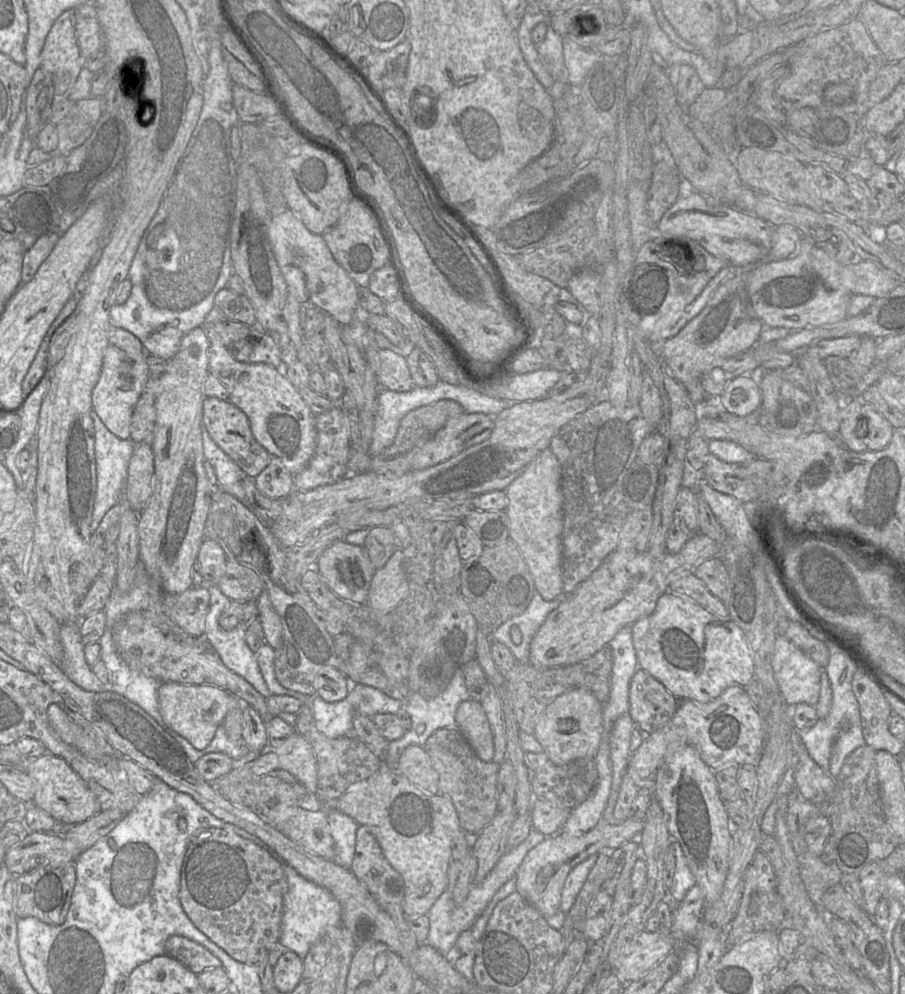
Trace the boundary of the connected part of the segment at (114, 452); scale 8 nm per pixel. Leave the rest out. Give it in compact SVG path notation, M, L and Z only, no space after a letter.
M93 408L91 410L91 418L94 423L96 459L96 493L90 524L90 530L93 533L98 528L106 512L123 499L128 464L135 443L131 439L121 439L110 432Z

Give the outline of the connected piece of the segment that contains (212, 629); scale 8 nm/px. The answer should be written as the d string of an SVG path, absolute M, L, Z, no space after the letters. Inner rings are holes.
M204 580L199 587L206 587L210 594L209 608L205 621L204 639L219 655L223 664L232 672L243 677L248 681L264 698L268 699L272 694L263 678L260 671L256 653L254 653L246 643L245 626L247 624L239 624L231 630L223 630L219 626L219 617L221 613L229 606L231 601L226 597L220 589L211 583ZM210 587L210 588L209 588Z

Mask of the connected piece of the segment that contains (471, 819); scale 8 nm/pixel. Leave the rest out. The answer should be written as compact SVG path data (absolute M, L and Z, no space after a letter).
M457 728L436 730L424 750L438 773L440 793L449 797L456 809L461 829L468 835L478 835L498 812L496 784L500 765L481 760Z

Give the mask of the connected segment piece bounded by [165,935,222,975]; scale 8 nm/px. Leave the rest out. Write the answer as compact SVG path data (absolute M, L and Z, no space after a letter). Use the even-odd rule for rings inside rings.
M179 935L167 939L165 954L197 975L207 969L222 967L221 961L204 946Z

